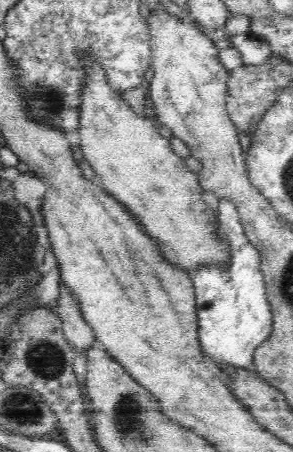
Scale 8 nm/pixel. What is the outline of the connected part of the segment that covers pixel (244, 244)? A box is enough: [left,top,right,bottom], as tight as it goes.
[188,195,274,376]

